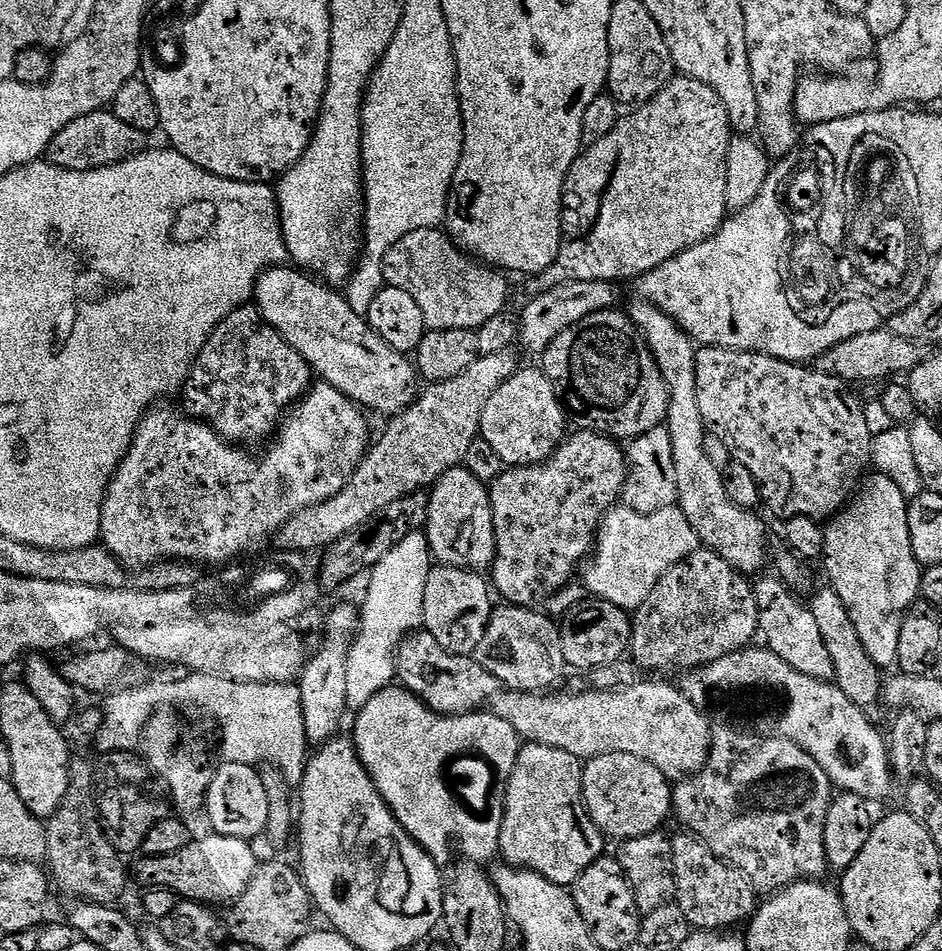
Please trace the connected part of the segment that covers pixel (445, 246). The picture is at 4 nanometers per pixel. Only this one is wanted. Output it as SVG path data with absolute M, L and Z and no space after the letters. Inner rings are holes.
M440 228L414 230L399 240L384 259L384 279L391 287L406 290L418 302L428 330L478 330L509 307L509 277L503 271L477 262Z

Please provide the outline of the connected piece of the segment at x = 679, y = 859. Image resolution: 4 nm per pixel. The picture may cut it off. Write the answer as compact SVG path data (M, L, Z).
M687 830L681 833L681 836L673 835L671 841L676 871L675 903L685 914L686 922L696 930L728 930L731 924L743 925L751 920L758 907L758 893L747 874L712 855L699 836Z

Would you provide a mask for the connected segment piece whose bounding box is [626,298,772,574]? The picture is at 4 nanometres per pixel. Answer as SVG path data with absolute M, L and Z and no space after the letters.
M636 298L629 308L626 308L627 315L631 323L637 329L642 330L643 339L646 341L649 350L657 364L657 368L662 374L662 378L668 387L668 419L666 427L670 433L670 442L674 446L674 478L678 478L678 494L676 499L678 506L686 514L690 526L698 534L701 545L710 552L716 552L734 570L745 574L760 574L768 564L768 559L772 556L772 536L768 533L768 528L764 525L764 520L755 511L738 506L730 502L730 494L726 494L724 485L724 473L714 462L710 462L710 454L704 449L704 437L706 435L706 425L702 418L702 410L698 408L698 382L696 381L696 353L697 345L691 336L676 324L657 304L643 298Z

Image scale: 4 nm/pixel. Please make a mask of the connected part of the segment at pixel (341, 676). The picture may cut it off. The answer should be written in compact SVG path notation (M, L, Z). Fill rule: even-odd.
M336 608L328 616L328 625L324 628L324 645L316 657L309 659L300 673L298 687L302 694L302 708L306 722L306 734L309 745L327 744L337 735L340 723L344 720L344 712L349 711L346 702L346 658L348 649L352 646L353 637L340 635L344 632L344 612ZM340 644L342 648L340 648Z

